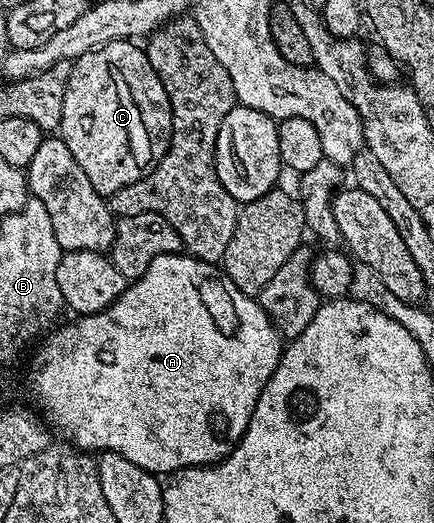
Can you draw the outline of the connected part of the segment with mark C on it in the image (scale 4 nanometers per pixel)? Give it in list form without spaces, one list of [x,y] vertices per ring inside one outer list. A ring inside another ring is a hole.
[[[117,38],[90,49],[74,61],[66,82],[58,135],[70,146],[74,162],[78,162],[86,178],[90,178],[90,186],[105,198],[148,175],[166,154],[171,138],[172,111],[168,95],[147,51],[138,44],[128,38]]]

